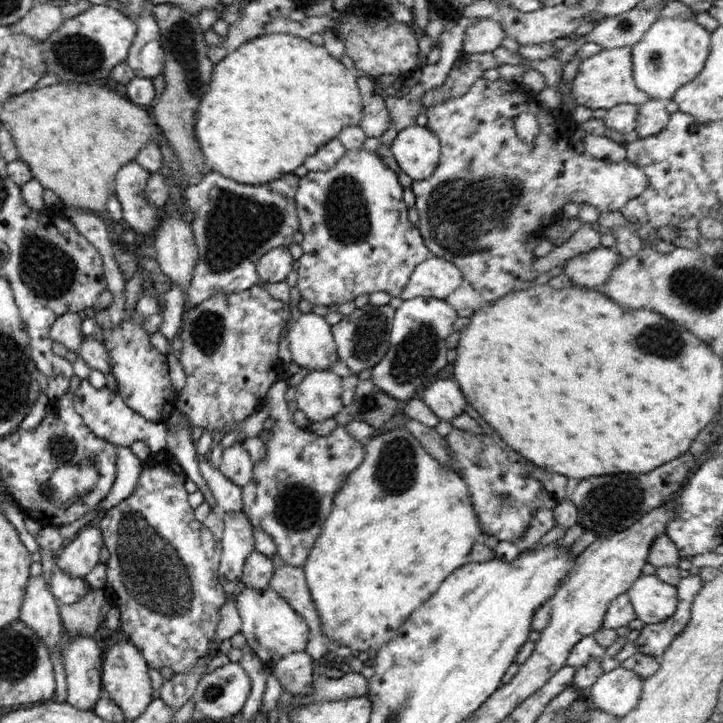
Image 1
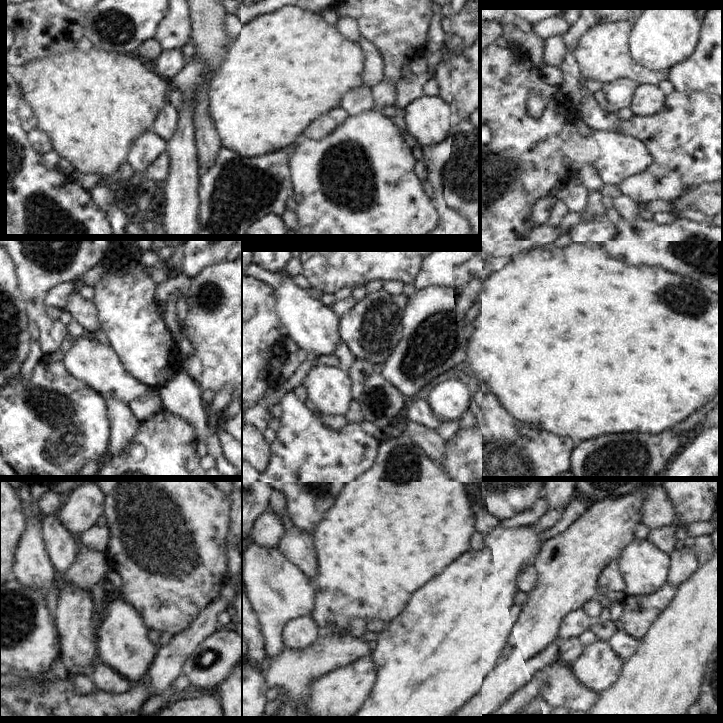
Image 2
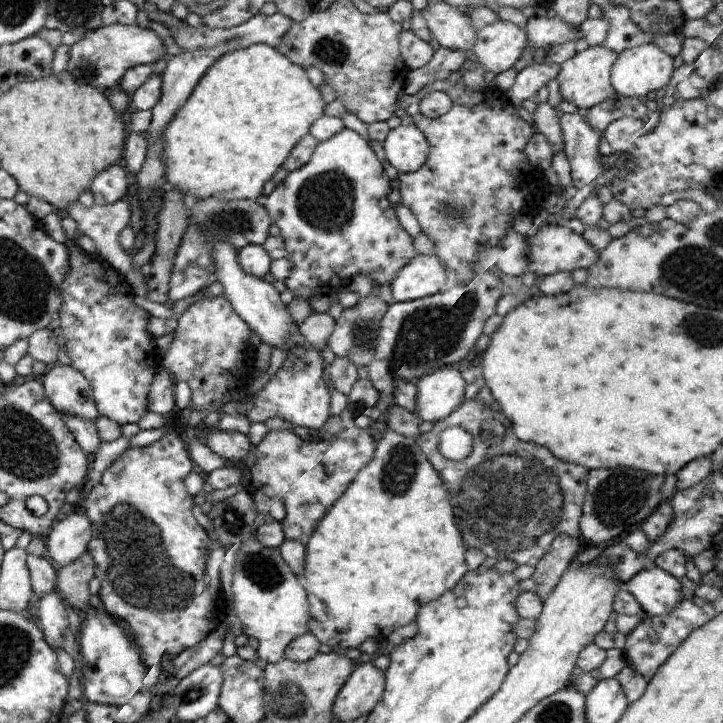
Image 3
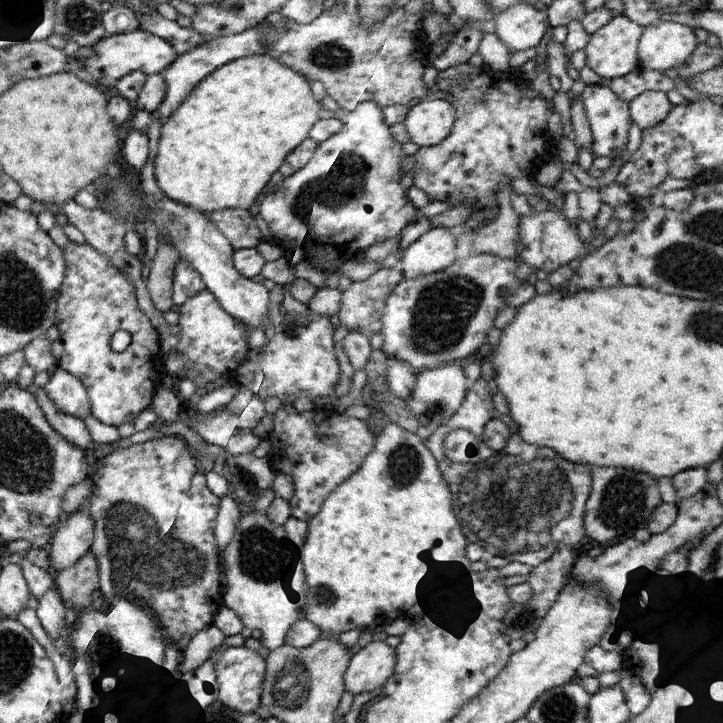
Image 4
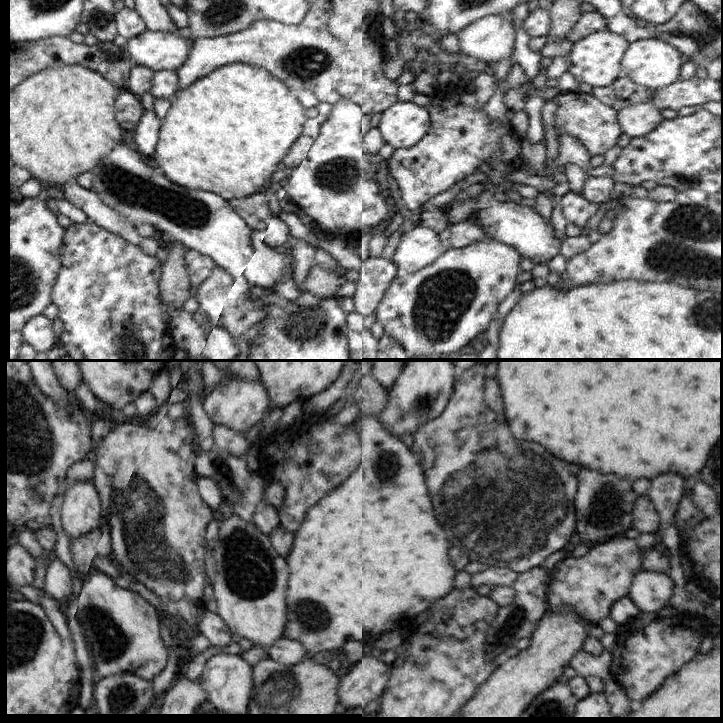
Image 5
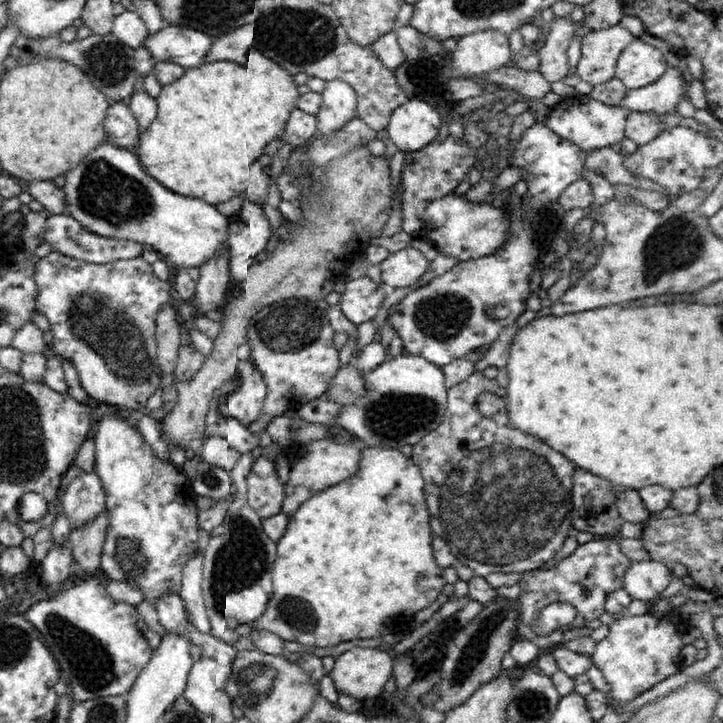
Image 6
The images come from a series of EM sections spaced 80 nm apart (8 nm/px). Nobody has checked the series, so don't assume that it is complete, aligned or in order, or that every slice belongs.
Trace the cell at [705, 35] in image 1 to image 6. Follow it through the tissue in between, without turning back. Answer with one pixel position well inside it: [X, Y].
[639, 64]

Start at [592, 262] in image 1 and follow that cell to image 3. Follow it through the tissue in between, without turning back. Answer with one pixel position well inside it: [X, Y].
[556, 248]

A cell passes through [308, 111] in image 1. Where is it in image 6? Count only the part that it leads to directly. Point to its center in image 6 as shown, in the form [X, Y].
[216, 131]

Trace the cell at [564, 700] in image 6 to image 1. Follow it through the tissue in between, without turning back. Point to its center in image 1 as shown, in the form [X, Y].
[617, 691]

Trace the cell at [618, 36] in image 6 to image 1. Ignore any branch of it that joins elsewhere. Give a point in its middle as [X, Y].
[605, 81]

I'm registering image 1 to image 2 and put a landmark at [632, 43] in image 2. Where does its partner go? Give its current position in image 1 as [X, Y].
[637, 67]

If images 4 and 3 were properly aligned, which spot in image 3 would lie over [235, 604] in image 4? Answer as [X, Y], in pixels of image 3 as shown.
[230, 612]

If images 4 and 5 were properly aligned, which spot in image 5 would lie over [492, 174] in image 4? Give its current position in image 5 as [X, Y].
[474, 172]

